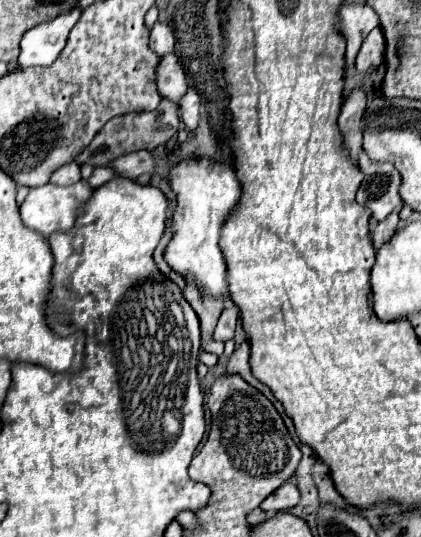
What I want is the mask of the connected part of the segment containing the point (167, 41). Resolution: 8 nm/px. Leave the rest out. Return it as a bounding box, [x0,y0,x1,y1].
[150,22,176,56]

